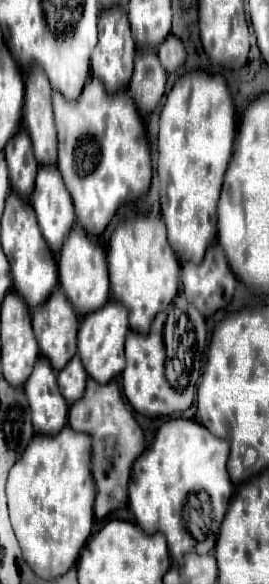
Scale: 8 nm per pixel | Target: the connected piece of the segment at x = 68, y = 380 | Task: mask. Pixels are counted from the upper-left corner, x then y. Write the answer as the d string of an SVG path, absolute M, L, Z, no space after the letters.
M75 354L67 362L67 366L59 370L59 390L63 392L63 398L67 400L67 404L73 404L75 400L79 400L79 396L83 396L85 382L87 382L87 372L79 356Z

